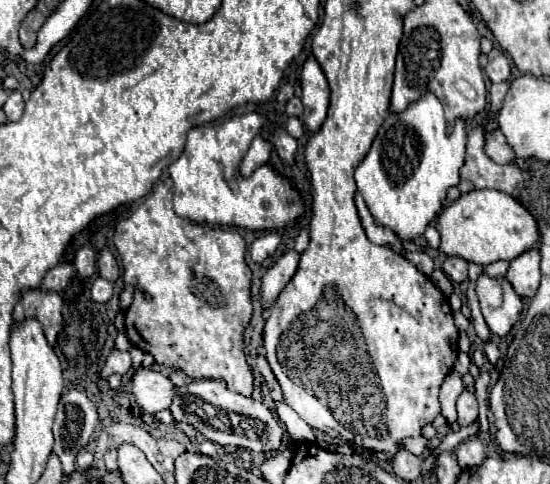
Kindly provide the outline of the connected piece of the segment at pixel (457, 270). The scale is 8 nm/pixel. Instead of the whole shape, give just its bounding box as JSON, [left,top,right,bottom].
[443,256,467,282]

